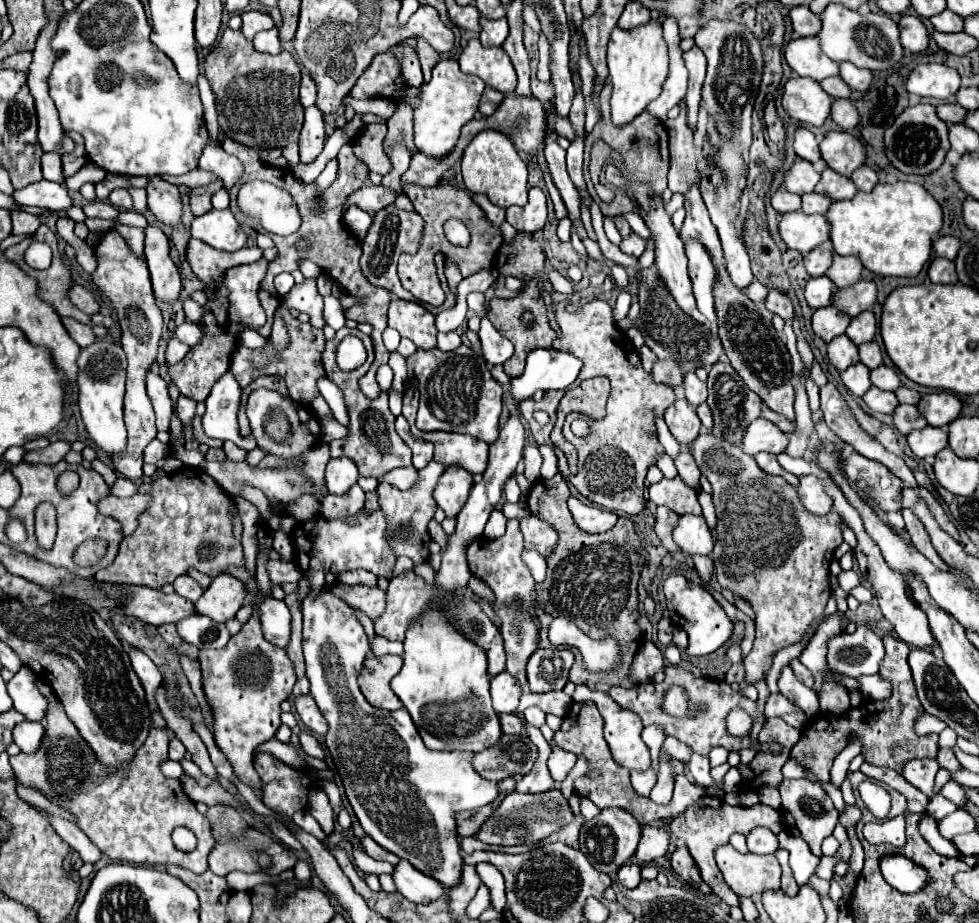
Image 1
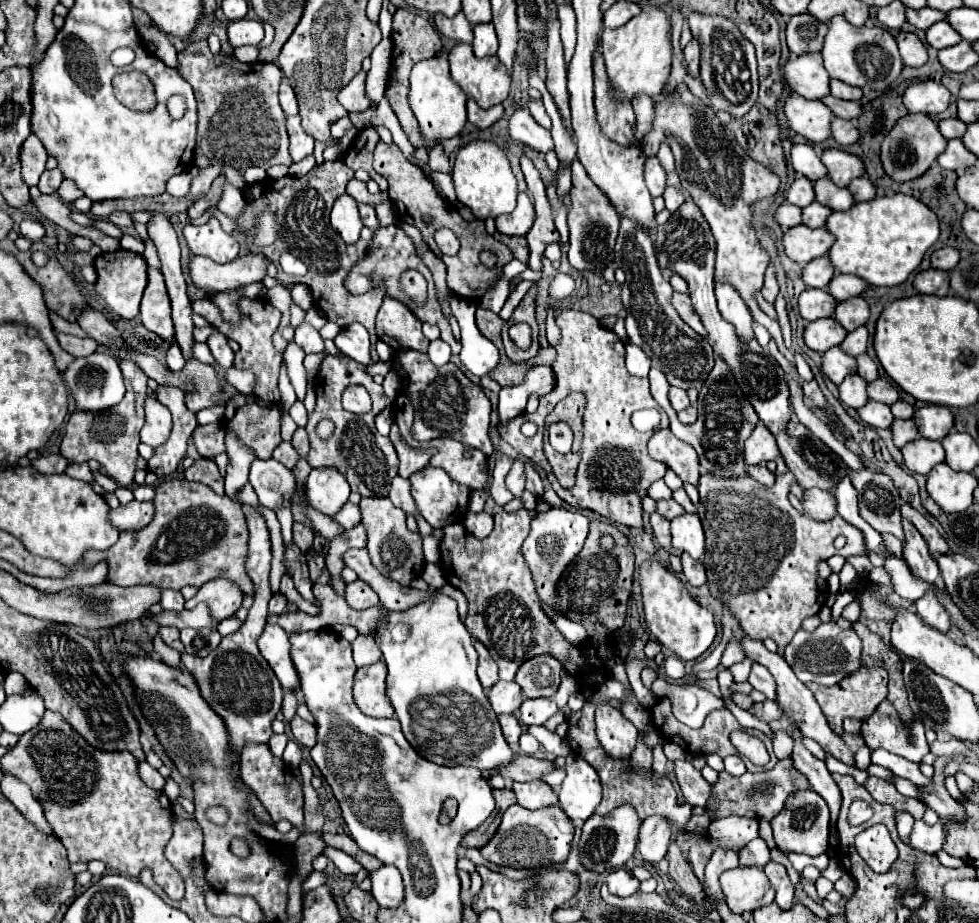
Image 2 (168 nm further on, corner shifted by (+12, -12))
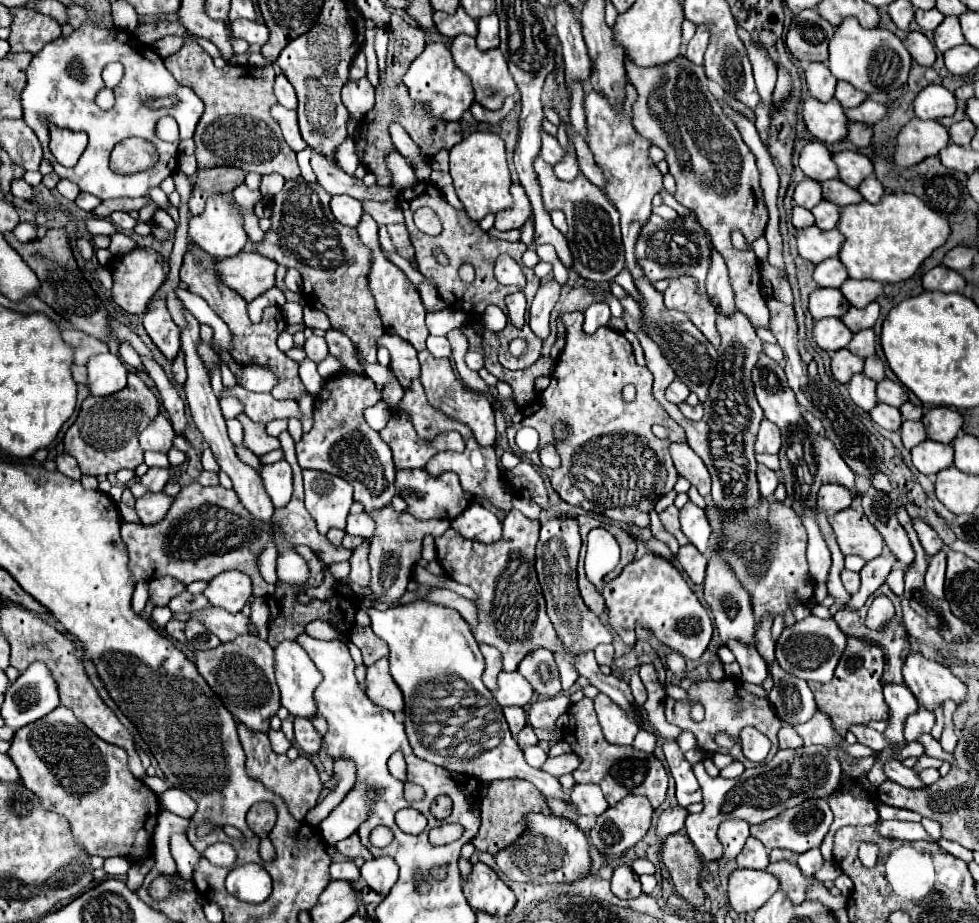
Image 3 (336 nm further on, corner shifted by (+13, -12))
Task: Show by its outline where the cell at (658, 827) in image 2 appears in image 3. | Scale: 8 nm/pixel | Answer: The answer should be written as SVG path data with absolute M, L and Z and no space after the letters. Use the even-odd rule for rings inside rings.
M674 806L674 808L668 808L660 814L658 818L658 828L656 828L656 834L664 840L666 836L674 834L674 832L680 832L684 828L684 820L688 816L688 808L684 806Z

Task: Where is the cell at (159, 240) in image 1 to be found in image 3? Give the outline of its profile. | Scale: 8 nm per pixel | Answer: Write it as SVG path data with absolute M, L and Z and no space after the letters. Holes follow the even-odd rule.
M158 294L158 298L150 302L148 312L144 314L144 328L166 360L172 362L180 352L180 328L174 324L166 308L164 294Z

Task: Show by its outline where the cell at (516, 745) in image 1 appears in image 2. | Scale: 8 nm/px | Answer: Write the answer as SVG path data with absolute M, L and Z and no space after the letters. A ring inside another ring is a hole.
M515 754L515 760L511 760L511 764L505 764L503 768L495 768L489 772L489 776L493 774L501 774L505 778L511 778L513 782L527 782L527 780L537 780L541 778L543 772L553 770L553 762L549 760L537 760L533 756L525 756L525 754Z

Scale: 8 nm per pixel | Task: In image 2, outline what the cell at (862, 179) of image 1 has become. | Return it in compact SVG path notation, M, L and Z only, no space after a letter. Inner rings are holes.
M855 178L847 186L847 190L853 194L855 202L863 202L863 200L873 200L875 198L875 186L867 178Z

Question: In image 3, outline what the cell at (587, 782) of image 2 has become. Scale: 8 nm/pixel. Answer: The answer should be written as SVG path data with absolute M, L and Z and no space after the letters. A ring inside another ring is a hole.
M576 784L570 792L570 798L572 798L578 814L600 816L608 808L606 798L602 796L600 786L596 786L596 784Z

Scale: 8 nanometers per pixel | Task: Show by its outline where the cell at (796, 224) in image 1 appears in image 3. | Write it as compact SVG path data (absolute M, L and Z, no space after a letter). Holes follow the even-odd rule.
M810 226L804 228L796 234L796 246L798 246L798 254L814 264L838 256L842 242L846 238L840 234L840 230L820 230L818 226Z

